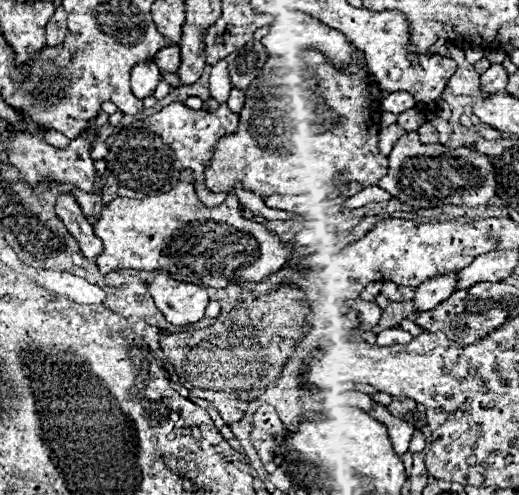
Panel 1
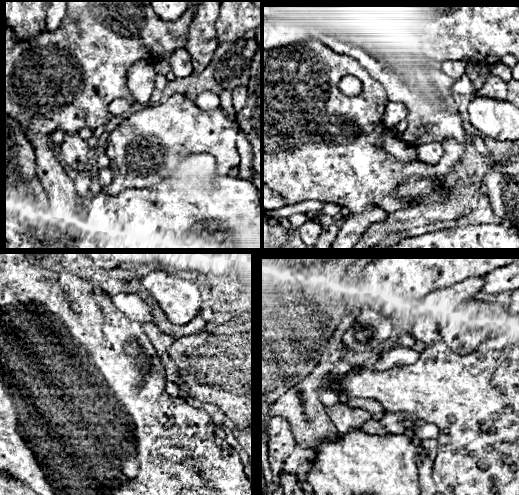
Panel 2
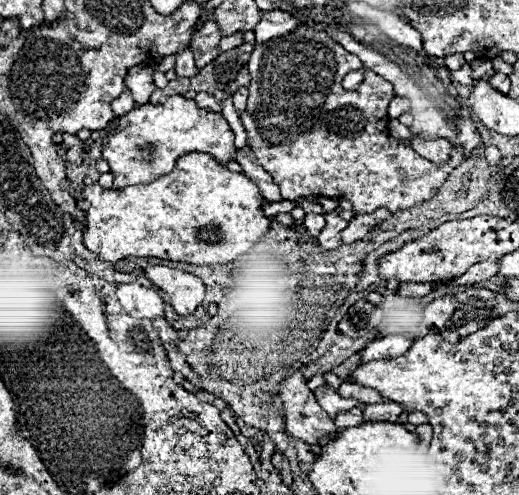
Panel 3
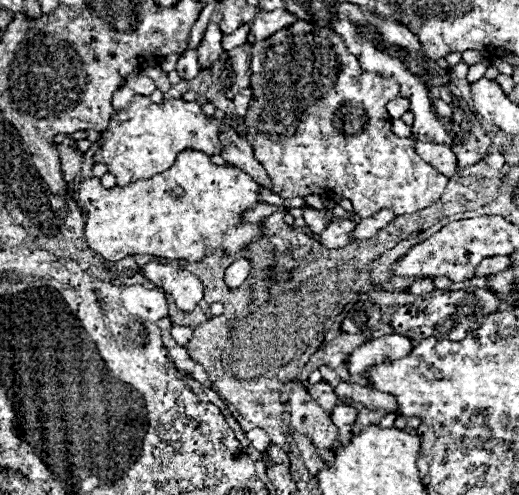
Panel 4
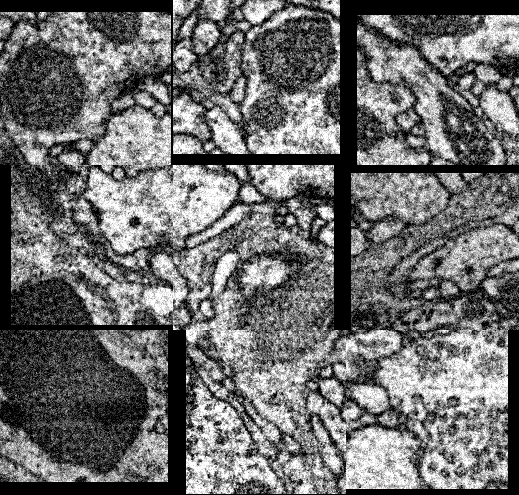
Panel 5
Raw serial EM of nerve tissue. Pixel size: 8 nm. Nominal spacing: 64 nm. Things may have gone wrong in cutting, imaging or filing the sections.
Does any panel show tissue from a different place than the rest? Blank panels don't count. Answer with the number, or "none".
none

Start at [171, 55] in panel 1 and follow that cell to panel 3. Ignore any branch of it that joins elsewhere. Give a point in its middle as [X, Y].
[185, 66]

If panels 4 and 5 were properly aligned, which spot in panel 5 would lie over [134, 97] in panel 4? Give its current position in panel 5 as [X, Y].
[132, 109]

